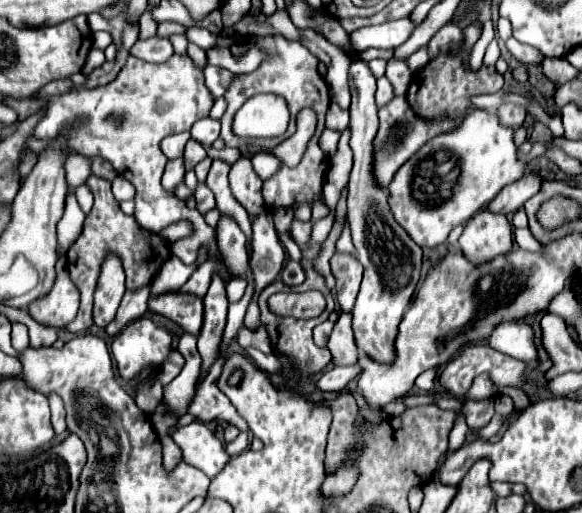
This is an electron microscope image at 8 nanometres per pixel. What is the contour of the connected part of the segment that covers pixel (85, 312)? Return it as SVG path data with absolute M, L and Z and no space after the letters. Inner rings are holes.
M89 177L85 181L85 185L91 189L91 193L95 195L95 205L91 209L91 213L85 217L85 225L83 225L83 233L79 235L79 239L69 247L67 251L67 261L69 261L69 273L71 273L71 281L75 281L75 285L81 291L81 307L77 317L65 327L69 333L83 333L93 325L93 291L99 279L101 264L105 257L113 251L119 255L123 269L126 274L126 288L135 291L137 287L143 287L145 283L151 283L153 277L157 275L159 267L163 265L163 261L169 259L171 251L169 251L169 243L159 237L157 233L149 233L145 229L141 229L135 221L135 217L127 217L121 209L119 203L115 201L113 193L111 193L111 183L99 177Z

